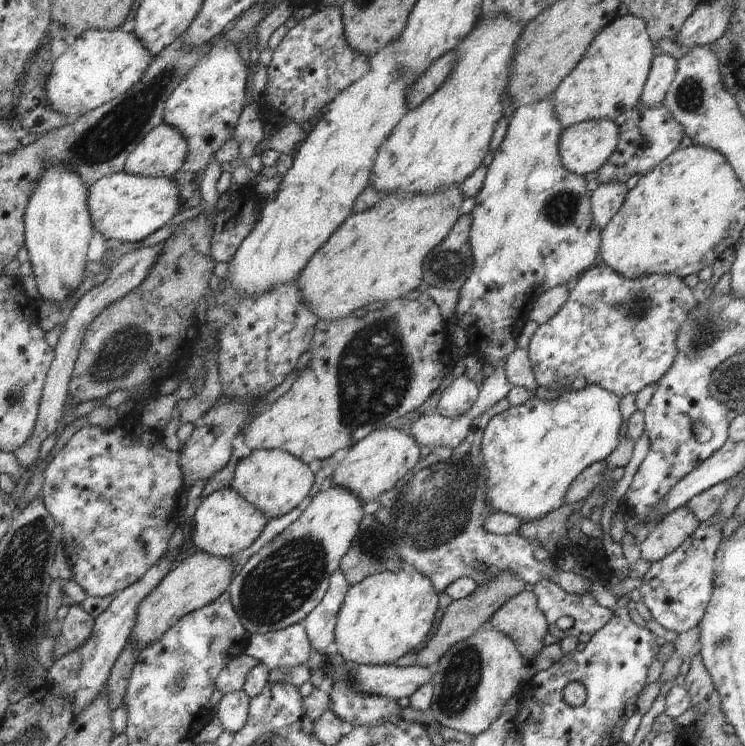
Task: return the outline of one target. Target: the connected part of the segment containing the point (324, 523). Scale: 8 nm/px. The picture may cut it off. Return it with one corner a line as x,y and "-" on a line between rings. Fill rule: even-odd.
331,487
325,492
318,492
308,508
284,532
273,536
248,562
233,576
227,592
240,622
251,636
276,632
304,620
314,610
326,594
330,577
338,570
341,558
352,546
356,538
364,510
359,498
348,489

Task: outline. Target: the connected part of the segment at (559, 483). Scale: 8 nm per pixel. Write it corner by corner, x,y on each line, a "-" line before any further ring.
590,384
578,392
568,390
552,401
533,396
522,405
509,406
494,415
484,429
481,448
486,469
485,496
492,512
518,516
522,523
529,523
560,508
574,479
593,462
604,461
618,446
622,421
620,398

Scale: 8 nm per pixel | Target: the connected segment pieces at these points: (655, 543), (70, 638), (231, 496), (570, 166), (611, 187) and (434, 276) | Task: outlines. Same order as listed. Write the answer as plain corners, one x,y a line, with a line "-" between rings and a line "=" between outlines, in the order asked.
684,506
666,515
643,541
638,543
640,557
653,563
674,552
700,523
692,511
=
68,604
67,615
60,624
60,632
56,637
55,660
63,654
82,646
90,638
95,619
80,605
=
226,488
203,499
190,521
194,522
192,542
198,551
229,559
236,552
248,548
262,534
269,520
234,489
=
598,119
573,124
562,131
558,143
562,164
571,173
585,178
592,177
615,152
618,139
619,126
614,121
=
607,182
599,184
591,194
593,219
601,230
613,219
627,197
625,183
=
471,214
460,215
448,236
432,248
422,264
422,283
445,291
459,291
464,286
473,263
469,243
471,224

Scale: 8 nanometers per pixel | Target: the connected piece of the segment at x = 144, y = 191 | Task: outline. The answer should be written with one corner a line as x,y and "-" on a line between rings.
124,172
97,180
88,188
88,210
94,231
115,244
134,243
160,230
181,206
179,188
169,177
141,177

